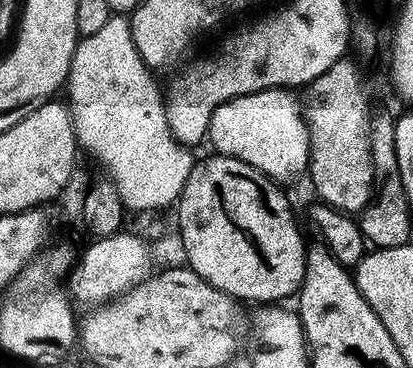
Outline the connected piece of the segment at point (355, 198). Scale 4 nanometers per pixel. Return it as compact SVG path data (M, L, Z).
M343 57L328 73L320 73L309 83L304 94L304 114L310 129L308 180L326 206L357 216L368 205L373 191L372 110L362 71L350 57Z

